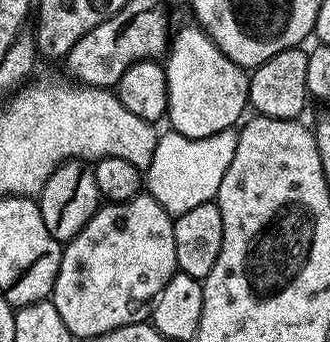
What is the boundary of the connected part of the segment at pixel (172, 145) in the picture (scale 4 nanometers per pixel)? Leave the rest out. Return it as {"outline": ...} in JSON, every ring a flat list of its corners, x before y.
{"outline":[[232,128,219,131,215,135,207,135,203,139,191,139,172,131,162,132,157,139,155,157,151,159,143,177,149,196,155,198,170,215,191,211,191,207,199,207,199,203,214,200,219,191,219,183,223,183,223,175,227,175,227,167,231,167,231,159,235,159,237,134,238,130]]}

